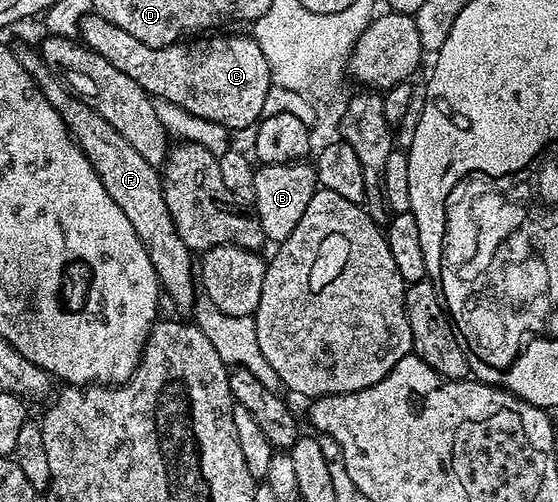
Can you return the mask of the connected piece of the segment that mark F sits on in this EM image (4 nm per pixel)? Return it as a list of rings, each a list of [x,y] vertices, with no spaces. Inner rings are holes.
[[[30,46],[17,47],[16,50],[20,64],[30,73],[36,85],[42,89],[44,96],[56,112],[66,121],[75,142],[82,147],[90,162],[100,176],[104,188],[116,204],[120,204],[120,210],[132,220],[132,228],[136,228],[136,236],[144,244],[148,252],[148,260],[152,260],[152,268],[156,268],[159,287],[170,297],[170,302],[178,310],[193,311],[200,290],[196,285],[196,258],[188,248],[188,244],[180,238],[180,232],[172,218],[172,212],[168,210],[168,204],[164,200],[163,175],[159,167],[148,164],[100,112],[92,109],[88,103],[82,101],[77,94],[71,92],[66,83],[47,66],[41,53]]]

